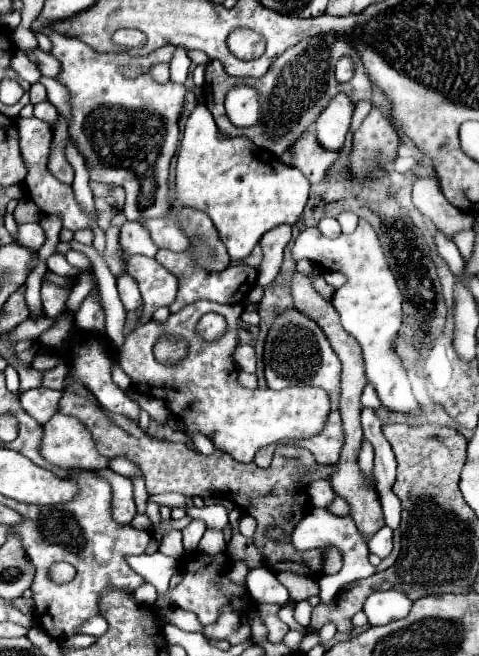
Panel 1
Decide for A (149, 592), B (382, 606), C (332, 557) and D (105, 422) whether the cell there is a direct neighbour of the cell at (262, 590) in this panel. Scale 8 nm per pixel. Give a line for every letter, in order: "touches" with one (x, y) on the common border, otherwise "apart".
A: apart
B: apart
C: apart
D: touches (270, 570)

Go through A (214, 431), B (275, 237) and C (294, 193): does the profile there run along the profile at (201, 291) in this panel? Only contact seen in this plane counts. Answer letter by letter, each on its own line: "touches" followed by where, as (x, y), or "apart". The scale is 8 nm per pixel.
A: touches (209, 300)
B: touches (256, 276)
C: touches (174, 251)

